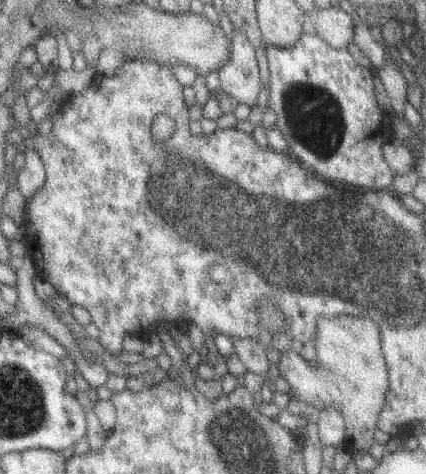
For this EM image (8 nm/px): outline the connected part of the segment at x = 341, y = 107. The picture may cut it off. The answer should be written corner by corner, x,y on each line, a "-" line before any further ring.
302,33
292,46
286,48
266,45
265,56
268,62
268,106
274,112
276,122
273,126
283,134
288,154
327,183
342,182
370,191
389,190
395,174
383,159
382,144
364,144
376,134
382,122
372,85
372,70
359,66
346,49
334,49
315,34

